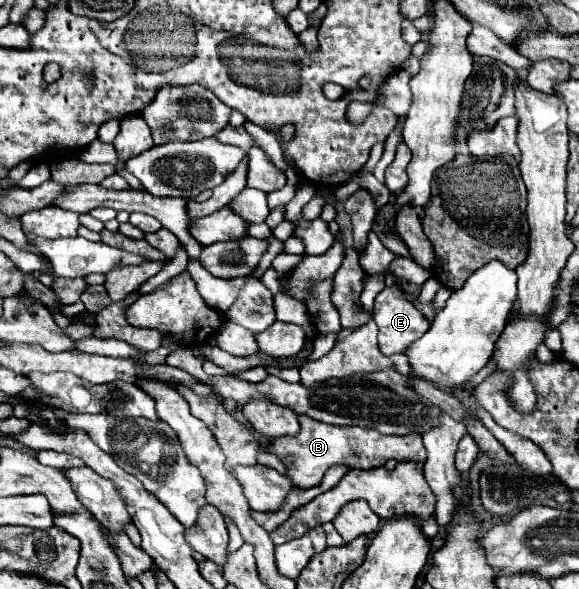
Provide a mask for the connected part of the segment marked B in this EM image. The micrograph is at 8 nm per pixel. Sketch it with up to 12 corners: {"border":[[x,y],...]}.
{"border":[[319,423],[271,439],[301,489],[327,469],[425,461],[421,435]]}

